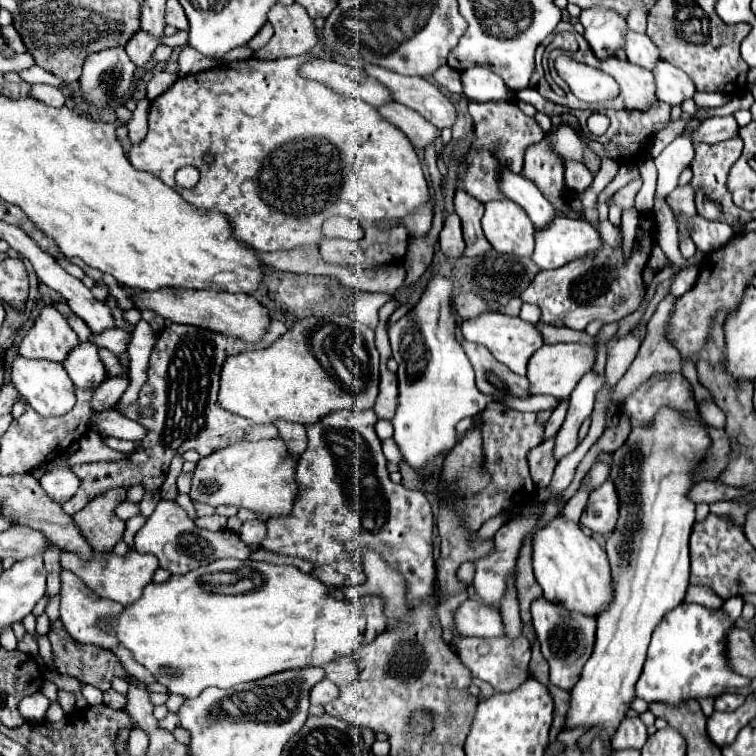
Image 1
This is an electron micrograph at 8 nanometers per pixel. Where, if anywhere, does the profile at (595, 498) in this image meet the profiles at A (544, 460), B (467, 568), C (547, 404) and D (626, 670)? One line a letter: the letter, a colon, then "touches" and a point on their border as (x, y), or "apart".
A: apart
B: apart
C: apart
D: touches (619, 505)

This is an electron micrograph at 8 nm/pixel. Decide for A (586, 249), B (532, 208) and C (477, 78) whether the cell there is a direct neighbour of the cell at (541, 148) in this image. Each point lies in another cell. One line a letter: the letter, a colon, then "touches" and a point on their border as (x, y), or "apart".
A: touches (570, 218)
B: touches (540, 192)
C: apart

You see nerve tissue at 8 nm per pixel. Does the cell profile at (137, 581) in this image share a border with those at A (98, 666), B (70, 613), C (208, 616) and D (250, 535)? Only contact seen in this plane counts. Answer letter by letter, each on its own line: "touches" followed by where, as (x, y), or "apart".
A: apart
B: touches (92, 589)
C: touches (141, 596)
D: apart

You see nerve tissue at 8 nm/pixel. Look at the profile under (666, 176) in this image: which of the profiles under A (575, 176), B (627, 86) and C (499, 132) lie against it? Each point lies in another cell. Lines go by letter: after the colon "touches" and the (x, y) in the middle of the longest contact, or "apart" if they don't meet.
A: apart
B: apart
C: apart

